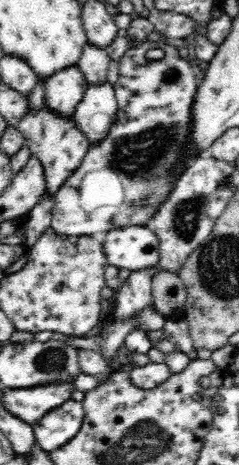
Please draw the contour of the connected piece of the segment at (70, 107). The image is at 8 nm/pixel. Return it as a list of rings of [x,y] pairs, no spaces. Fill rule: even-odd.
[[[78,66],[54,74],[44,81],[42,87],[44,87],[43,108],[63,116],[64,119],[72,118],[89,88],[84,75],[78,71]]]

